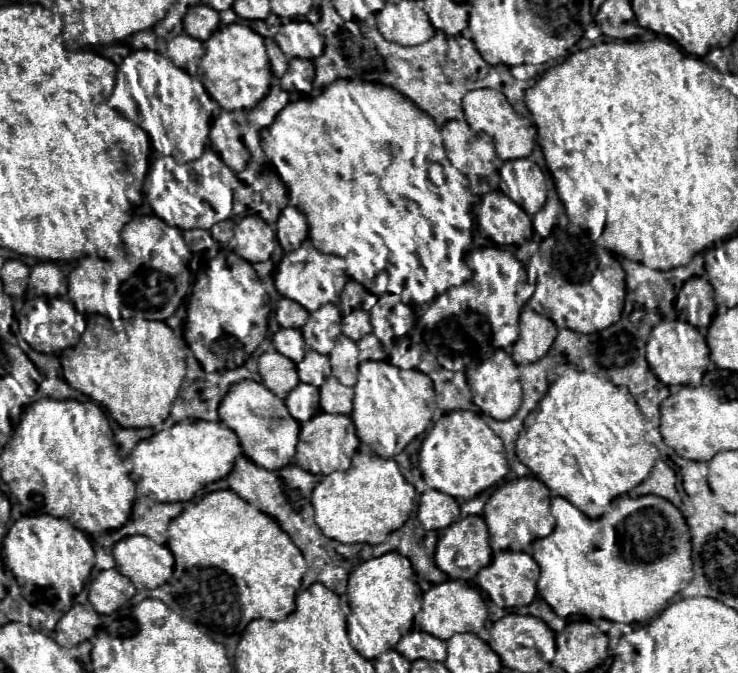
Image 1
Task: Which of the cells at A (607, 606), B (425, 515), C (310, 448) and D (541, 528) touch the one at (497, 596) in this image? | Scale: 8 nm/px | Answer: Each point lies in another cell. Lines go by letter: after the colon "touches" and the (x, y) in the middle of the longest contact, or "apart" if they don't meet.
A: touches (538, 571)
B: apart
C: apart
D: touches (510, 550)

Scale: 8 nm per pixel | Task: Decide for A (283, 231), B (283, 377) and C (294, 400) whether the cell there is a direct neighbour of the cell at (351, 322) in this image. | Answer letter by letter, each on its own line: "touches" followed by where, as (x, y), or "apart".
A: apart
B: apart
C: apart

